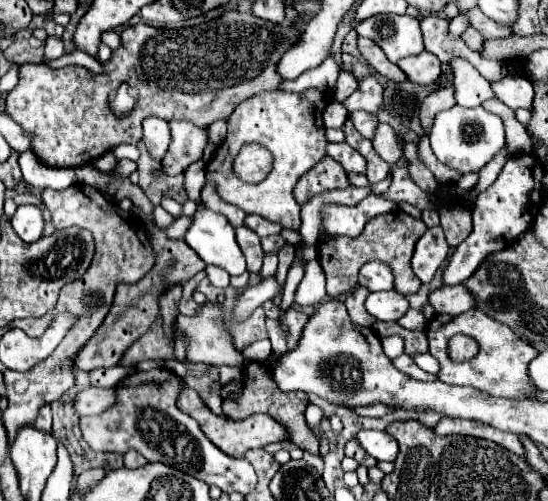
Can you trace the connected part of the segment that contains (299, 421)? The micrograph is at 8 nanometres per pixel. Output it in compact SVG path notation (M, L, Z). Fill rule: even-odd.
M245 359L245 363L243 363L243 389L241 389L237 399L225 399L223 401L223 415L229 417L229 419L247 419L249 415L265 413L287 429L287 437L289 437L291 443L309 451L311 455L319 455L319 441L305 421L305 407L309 405L307 395L301 393L301 391L293 391L293 393L279 391L279 387L277 387L269 369L271 367L265 365L265 363Z

